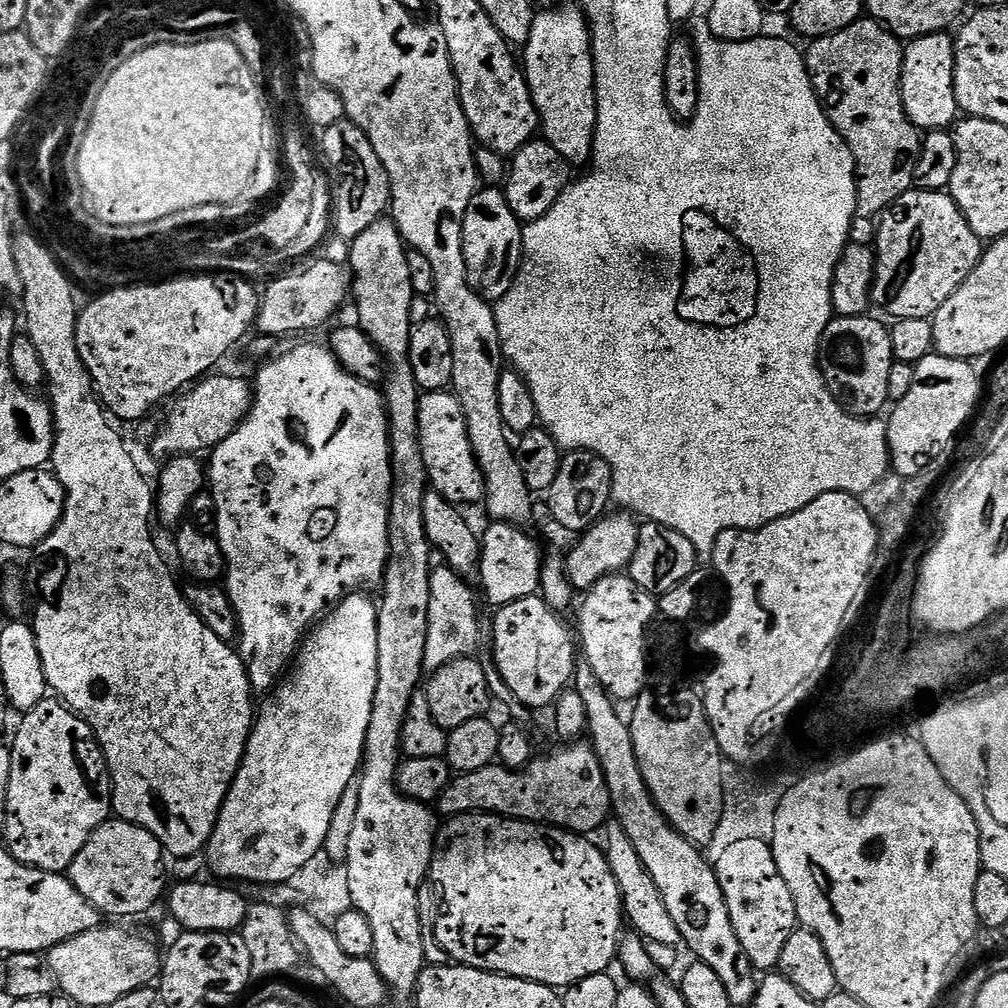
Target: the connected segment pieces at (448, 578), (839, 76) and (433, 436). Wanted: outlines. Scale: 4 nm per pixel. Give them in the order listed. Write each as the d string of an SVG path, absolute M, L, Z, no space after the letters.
M436 566L430 578L430 618L426 630L424 667L429 673L437 672L452 660L473 655L480 640L480 612L476 609L476 596L468 589L463 575L449 566Z
M871 18L855 20L850 26L846 26L846 30L813 39L809 44L812 45L806 51L806 70L812 76L816 96L832 125L850 146L856 163L856 218L852 222L850 240L853 244L871 245L874 232L871 227L868 229L868 220L875 221L891 208L899 196L910 191L914 184L914 166L920 153L922 132L913 126L905 114L900 93L905 45L900 37Z
M451 390L438 392L424 392L418 406L418 434L422 442L422 458L426 462L428 471L428 483L438 494L444 496L449 503L455 506L462 504L479 505L484 498L484 475L476 461L474 450L470 446L470 434L466 414L462 410L462 402Z

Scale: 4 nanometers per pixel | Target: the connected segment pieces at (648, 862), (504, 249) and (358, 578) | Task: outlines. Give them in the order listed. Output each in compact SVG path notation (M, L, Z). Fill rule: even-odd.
M577 663L574 687L582 702L586 702L586 736L602 766L602 774L610 790L611 815L626 830L642 865L658 886L667 910L681 931L686 948L696 955L693 957L699 963L710 966L710 970L714 970L714 974L722 978L722 986L726 986L726 994L732 1005L751 1005L756 999L758 972L753 968L750 958L746 958L746 950L742 950L738 934L734 934L730 910L726 906L726 898L722 894L715 867L700 853L703 851L672 827L672 823L660 811L656 799L646 786L646 778L642 778L638 754L634 754L634 738L629 721L625 717L623 720L616 713L617 705L609 696L606 686L598 682L598 674L594 674L588 663Z
M481 187L470 198L464 215L464 257L470 286L489 302L499 302L516 281L524 260L524 230L499 187Z
M327 343L300 344L289 352L281 351L260 368L254 379L252 409L236 426L234 434L212 449L206 464L206 480L212 484L212 500L216 503L216 528L214 535L222 546L228 563L226 591L228 601L236 611L238 625L238 651L248 670L248 680L257 693L275 689L278 681L289 671L295 661L302 641L310 629L351 592L379 589L384 583L384 571L388 565L388 523L390 522L390 498L392 497L392 447L388 411L384 405L384 393L375 384L368 384L352 376L338 362Z

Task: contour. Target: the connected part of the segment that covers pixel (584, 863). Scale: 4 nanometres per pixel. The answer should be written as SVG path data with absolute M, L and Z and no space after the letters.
M469 812L467 816L453 816L447 821L448 824L439 829L436 834L436 848L432 851L432 867L430 869L430 883L438 893L438 911L436 913L436 937L441 946L446 950L446 954L457 964L463 964L465 968L477 968L483 972L498 972L501 976L513 976L514 978L522 978L523 980L533 980L539 984L544 984L548 988L563 990L572 984L582 982L582 978L590 978L590 974L602 974L611 969L611 964L615 965L618 960L620 950L620 942L622 933L626 928L626 919L624 915L623 895L620 893L619 883L614 874L611 872L610 862L605 856L605 849L599 844L591 844L591 839L585 838L583 835L568 832L565 828L557 828L546 824L533 824L526 820L514 820L506 816L498 816L495 814L485 814L482 812Z

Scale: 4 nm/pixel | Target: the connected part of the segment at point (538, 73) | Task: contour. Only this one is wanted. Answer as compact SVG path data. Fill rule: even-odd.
M572 4L533 15L531 38L522 48L522 67L540 115L543 139L554 146L569 165L576 166L587 165L592 158L592 143L596 137L596 71L588 17Z

